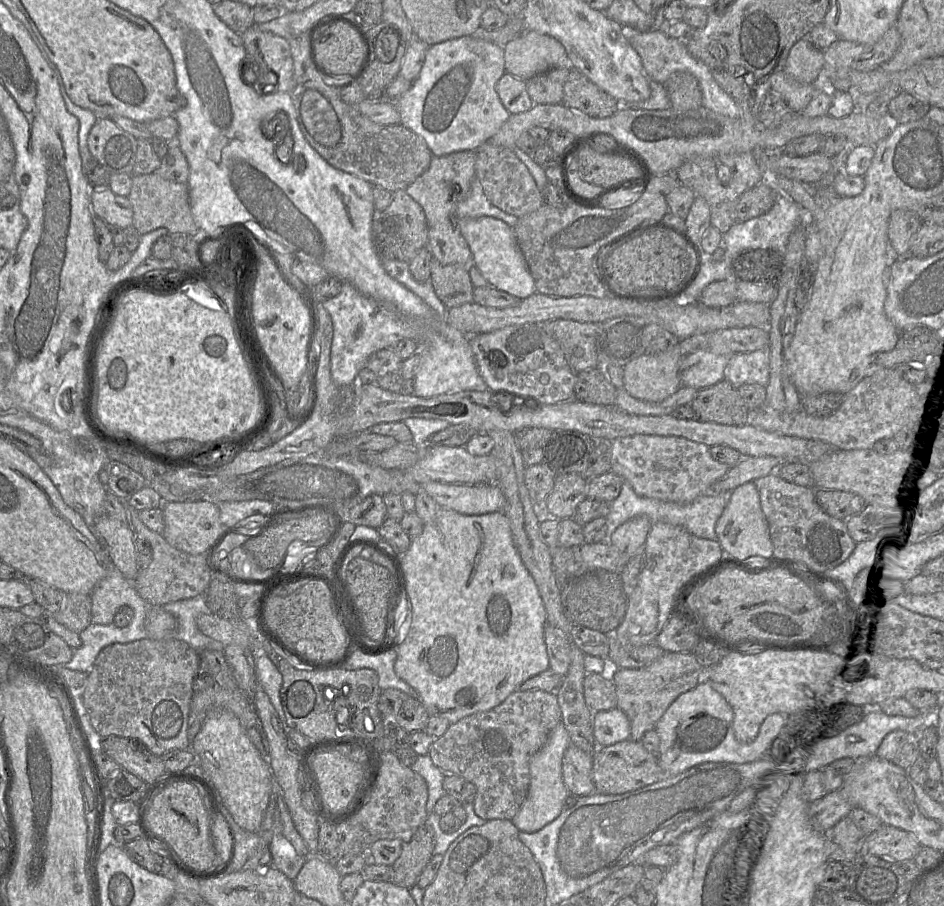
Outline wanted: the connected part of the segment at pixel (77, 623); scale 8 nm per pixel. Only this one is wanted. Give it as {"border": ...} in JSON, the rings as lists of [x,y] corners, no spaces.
{"border":[[[66,593],[60,609],[54,616],[66,628],[80,634],[80,632],[92,624],[90,595]]]}

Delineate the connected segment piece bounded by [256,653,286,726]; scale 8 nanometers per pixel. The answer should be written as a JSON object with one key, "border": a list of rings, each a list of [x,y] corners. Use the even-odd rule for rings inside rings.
{"border":[[[265,653],[256,655],[256,678],[269,696],[279,719],[286,726],[286,717],[280,699],[283,678],[277,666]]]}

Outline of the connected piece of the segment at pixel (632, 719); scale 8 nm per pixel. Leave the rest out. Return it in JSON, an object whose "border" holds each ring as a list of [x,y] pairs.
{"border":[[[665,652],[643,668],[618,668],[612,674],[616,687],[617,707],[628,717],[630,738],[639,742],[647,731],[654,730],[669,706],[683,693],[702,682],[703,667],[692,652]]]}

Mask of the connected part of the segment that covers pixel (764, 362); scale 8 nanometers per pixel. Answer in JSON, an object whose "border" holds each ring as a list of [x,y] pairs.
{"border":[[[770,347],[731,355],[724,374],[735,388],[743,384],[766,387],[770,379]]]}

